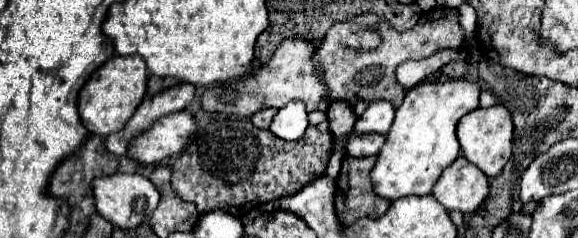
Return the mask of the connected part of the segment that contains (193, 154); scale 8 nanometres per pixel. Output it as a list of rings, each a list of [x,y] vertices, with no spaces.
[[[201,89],[197,91],[195,99],[185,107],[195,117],[197,129],[191,133],[185,151],[175,159],[173,175],[171,175],[173,191],[185,201],[193,201],[199,213],[221,209],[235,217],[243,217],[251,209],[259,207],[261,203],[295,195],[309,181],[323,175],[327,167],[327,157],[331,157],[331,133],[321,133],[317,131],[317,127],[309,125],[301,139],[283,141],[275,137],[271,131],[257,129],[247,117],[241,119],[241,117],[231,117],[231,115],[205,113],[199,107],[199,99],[201,99]]]

